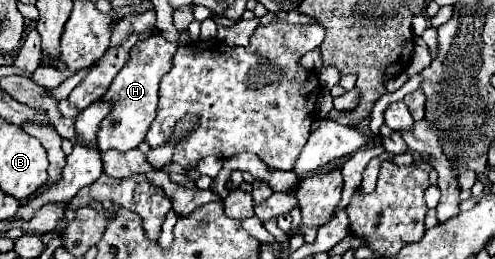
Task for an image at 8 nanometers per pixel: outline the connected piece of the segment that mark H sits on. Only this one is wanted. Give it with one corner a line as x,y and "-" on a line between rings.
153,34
151,40
143,40
137,44
137,48
133,48
127,64
115,76
115,80
111,82
111,86
105,94
105,98
113,100
115,106
113,106
113,112
101,122
101,130
97,134
101,154
105,154
109,150
127,152
131,148
137,148
145,140
145,134
147,134
149,124
153,122
155,110
157,110
159,82
161,82
161,76
165,72
169,72
175,50
177,50
177,46
167,42
161,34

